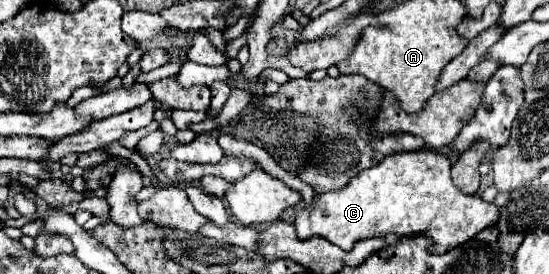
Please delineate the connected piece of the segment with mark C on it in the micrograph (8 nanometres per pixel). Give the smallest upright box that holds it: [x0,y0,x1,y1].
[295,151,499,253]

